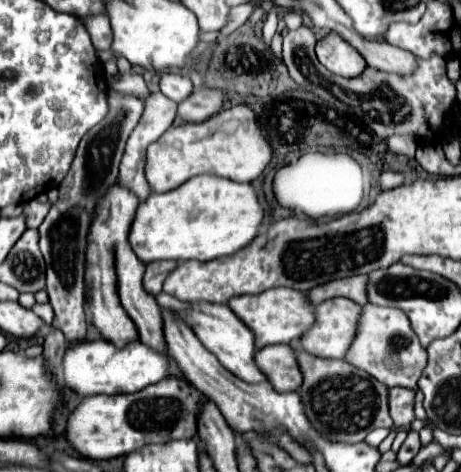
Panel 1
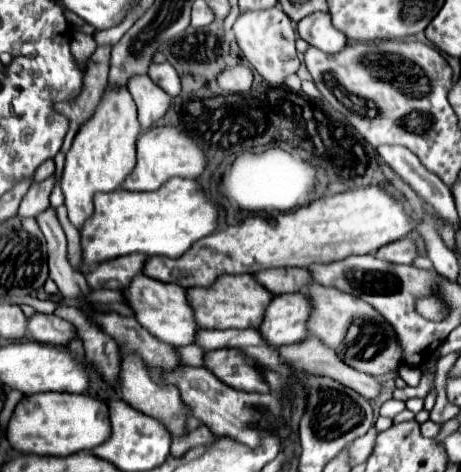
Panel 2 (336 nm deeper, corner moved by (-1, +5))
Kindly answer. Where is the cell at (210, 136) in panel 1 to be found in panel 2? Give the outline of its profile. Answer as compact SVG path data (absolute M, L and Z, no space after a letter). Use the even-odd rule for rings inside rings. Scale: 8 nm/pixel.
M157 126L149 132L141 134L137 140L137 166L131 176L125 180L123 188L133 192L151 192L159 190L169 178L183 176L183 178L197 178L205 172L209 160L205 152L193 142L187 134L177 130L175 126Z

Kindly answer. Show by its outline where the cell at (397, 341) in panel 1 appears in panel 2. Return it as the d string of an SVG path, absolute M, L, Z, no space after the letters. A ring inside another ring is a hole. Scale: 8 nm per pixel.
M313 282L313 288L309 288L309 296L313 298L313 320L309 320L309 332L325 346L333 348L337 356L345 360L345 364L375 376L393 374L399 370L403 364L403 346L399 344L393 326L373 306L353 294L331 286L321 286L317 282Z

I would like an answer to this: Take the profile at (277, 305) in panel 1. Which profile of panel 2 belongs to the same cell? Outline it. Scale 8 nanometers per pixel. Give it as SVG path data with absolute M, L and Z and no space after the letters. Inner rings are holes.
M221 276L213 288L189 288L189 302L197 310L197 322L207 330L259 328L273 294L267 292L253 276Z

